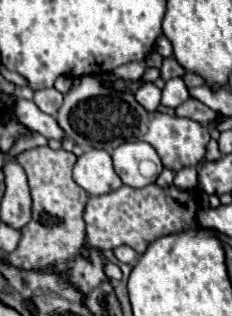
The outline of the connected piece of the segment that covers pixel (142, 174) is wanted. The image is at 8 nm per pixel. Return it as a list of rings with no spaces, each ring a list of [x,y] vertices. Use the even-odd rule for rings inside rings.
[[[144,142],[120,144],[112,152],[112,164],[120,180],[132,188],[144,188],[148,184],[154,184],[164,168],[156,150]]]

